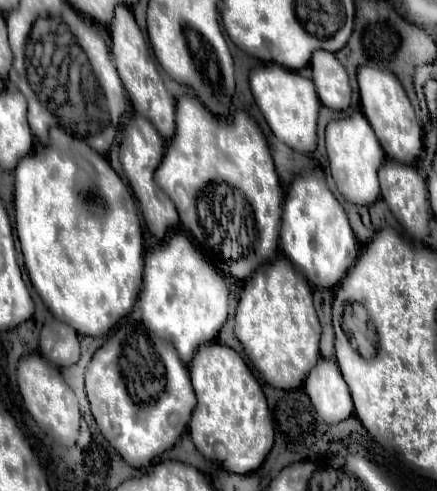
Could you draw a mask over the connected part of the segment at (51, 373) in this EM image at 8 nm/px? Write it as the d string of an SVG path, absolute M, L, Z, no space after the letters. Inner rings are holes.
M31 353L19 361L17 381L19 381L19 391L23 395L25 407L33 415L37 425L47 433L51 433L59 443L71 447L79 433L81 411L77 405L77 397L71 391L71 387L65 383L61 371L55 365L51 365L43 355Z

